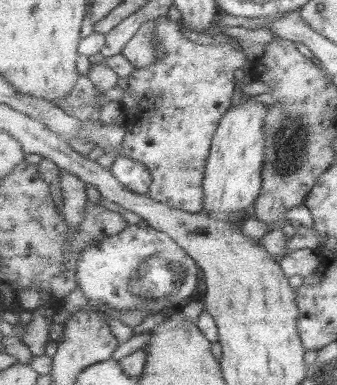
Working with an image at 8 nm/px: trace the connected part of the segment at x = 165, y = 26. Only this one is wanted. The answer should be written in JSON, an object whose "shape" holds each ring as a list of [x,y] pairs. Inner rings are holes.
{"shape":[[[168,20],[167,22],[161,22],[158,25],[158,31],[156,33],[155,42],[160,42],[164,45],[166,52],[165,57],[159,57],[159,61],[155,62],[155,65],[151,67],[138,68],[133,75],[129,78],[130,88],[124,93],[124,100],[121,102],[123,105],[124,117],[122,122],[127,127],[127,139],[123,144],[122,155],[125,157],[135,158],[137,161],[142,161],[154,174],[154,183],[151,188],[149,196],[159,202],[171,205],[176,209],[181,209],[191,213],[201,213],[206,209],[206,189],[205,180],[208,168],[208,163],[212,154],[212,145],[214,144],[215,137],[221,129],[223,123],[223,117],[233,107],[233,97],[235,97],[235,85],[237,85],[236,79],[239,74],[242,73],[243,67],[247,65],[249,61],[247,53],[242,50],[239,40],[232,39],[235,43],[219,43],[219,45],[203,45],[201,43],[195,43],[191,39],[187,39],[181,31],[181,25],[179,22]]]}

